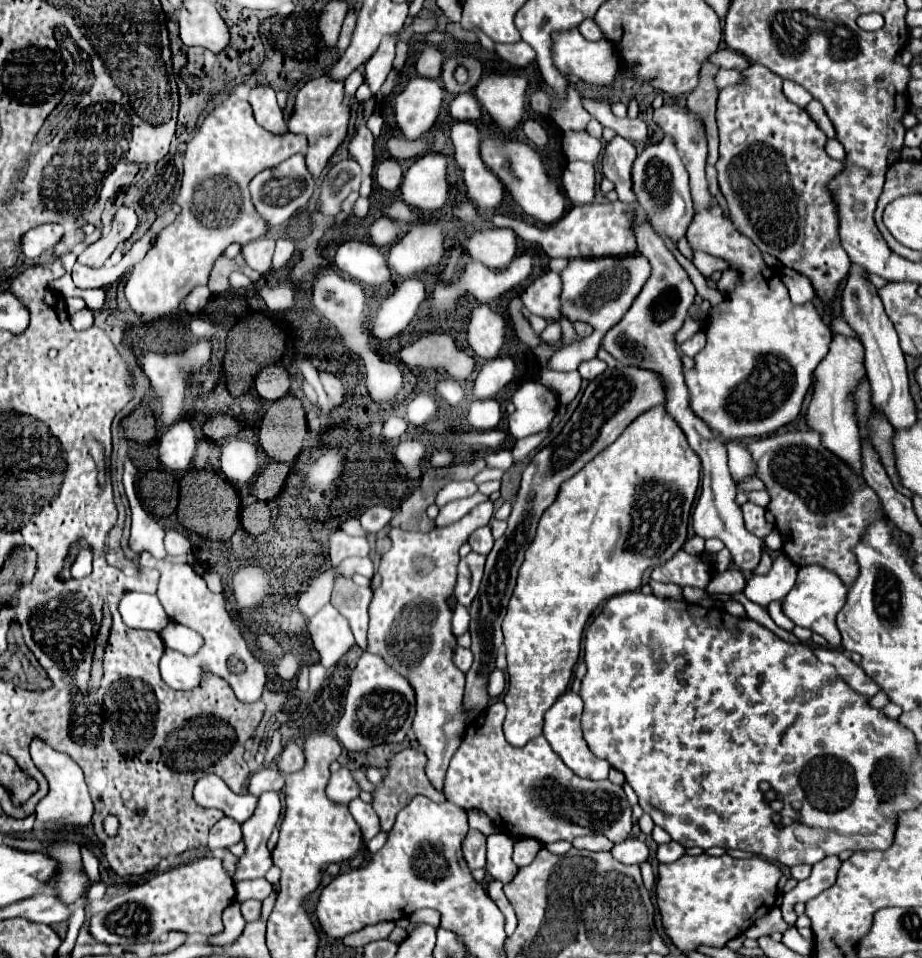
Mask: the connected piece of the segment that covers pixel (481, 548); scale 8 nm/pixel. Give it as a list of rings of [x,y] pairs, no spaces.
[[[484,525],[480,529],[476,529],[470,539],[468,539],[472,551],[476,553],[482,553],[482,555],[488,555],[492,545],[494,545],[494,539],[492,539],[492,531],[490,531],[490,525]]]

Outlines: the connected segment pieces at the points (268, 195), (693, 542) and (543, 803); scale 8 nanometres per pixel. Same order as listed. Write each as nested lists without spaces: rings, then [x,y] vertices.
[[[296,153],[290,159],[286,159],[284,163],[258,173],[250,181],[250,193],[252,193],[252,201],[258,209],[258,213],[270,223],[270,227],[284,223],[288,217],[292,217],[292,213],[296,209],[304,207],[314,193],[314,177],[312,177],[312,173],[308,173],[304,153]]]
[[[695,534],[685,541],[683,549],[692,555],[699,556],[700,552],[705,550],[705,540]]]
[[[496,701],[478,715],[472,725],[468,725],[464,741],[456,755],[450,761],[446,779],[444,779],[444,797],[446,801],[462,807],[462,809],[480,809],[484,811],[492,823],[506,835],[514,839],[532,837],[540,843],[552,841],[574,841],[580,835],[604,835],[614,843],[624,841],[632,829],[632,807],[626,801],[626,795],[620,785],[606,781],[580,779],[572,769],[552,753],[552,747],[544,737],[532,739],[524,749],[512,747],[502,733],[504,721],[504,701]]]

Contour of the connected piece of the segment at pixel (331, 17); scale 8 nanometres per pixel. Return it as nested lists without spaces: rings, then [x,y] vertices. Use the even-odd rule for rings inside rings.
[[[330,1],[320,19],[320,33],[328,45],[336,45],[342,21],[346,17],[346,3],[344,1]]]

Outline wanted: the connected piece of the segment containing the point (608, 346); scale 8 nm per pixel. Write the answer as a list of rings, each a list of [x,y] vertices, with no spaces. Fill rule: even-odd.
[[[644,215],[636,219],[636,239],[638,239],[638,253],[652,261],[652,277],[644,283],[644,289],[638,293],[636,301],[624,315],[624,319],[614,325],[602,339],[602,347],[624,365],[652,369],[662,375],[668,397],[666,397],[666,411],[678,421],[680,429],[686,433],[690,447],[702,461],[702,467],[728,467],[726,459],[726,445],[708,429],[708,425],[698,419],[688,407],[688,389],[682,377],[682,361],[680,349],[674,345],[674,333],[682,327],[686,319],[688,307],[694,303],[696,289],[688,277],[688,273],[680,267],[674,255],[668,251],[660,235],[648,225]]]

